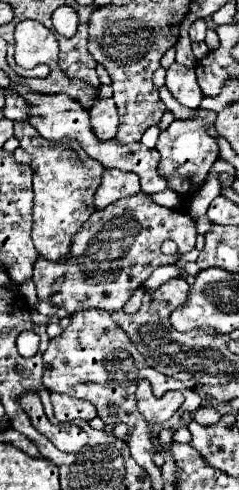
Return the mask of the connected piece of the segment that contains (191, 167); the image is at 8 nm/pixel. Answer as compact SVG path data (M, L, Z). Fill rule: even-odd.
M195 109L195 117L175 119L169 125L169 129L161 131L159 135L159 141L157 141L157 151L161 153L159 173L169 181L169 187L181 193L183 197L189 197L193 191L197 191L203 185L211 165L219 157L219 143L215 137L207 133L207 125L213 125L215 117L217 117L215 111Z

